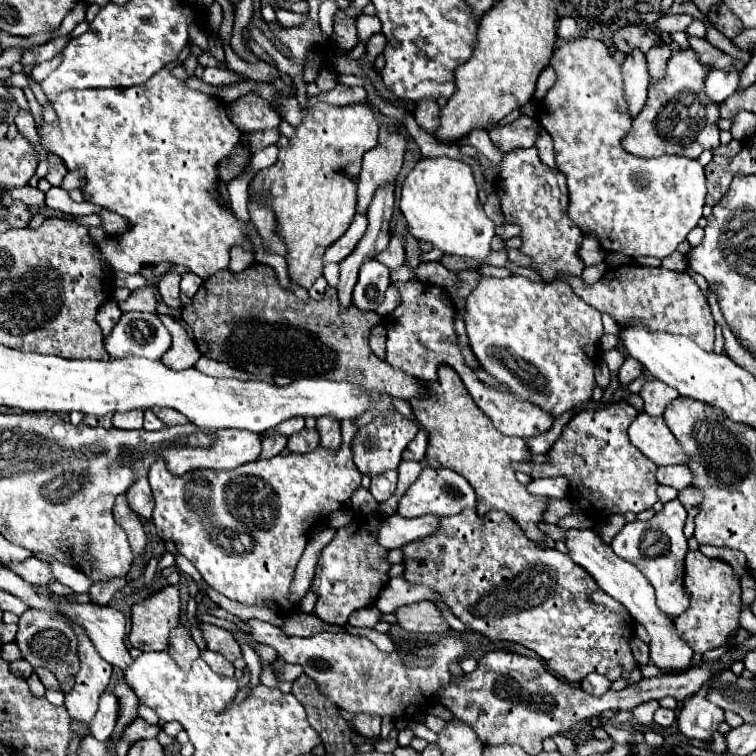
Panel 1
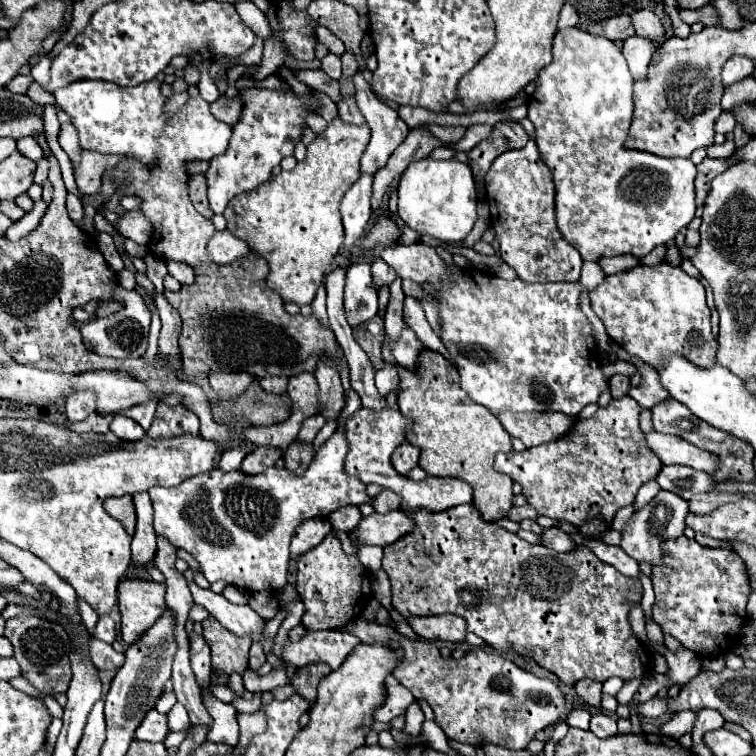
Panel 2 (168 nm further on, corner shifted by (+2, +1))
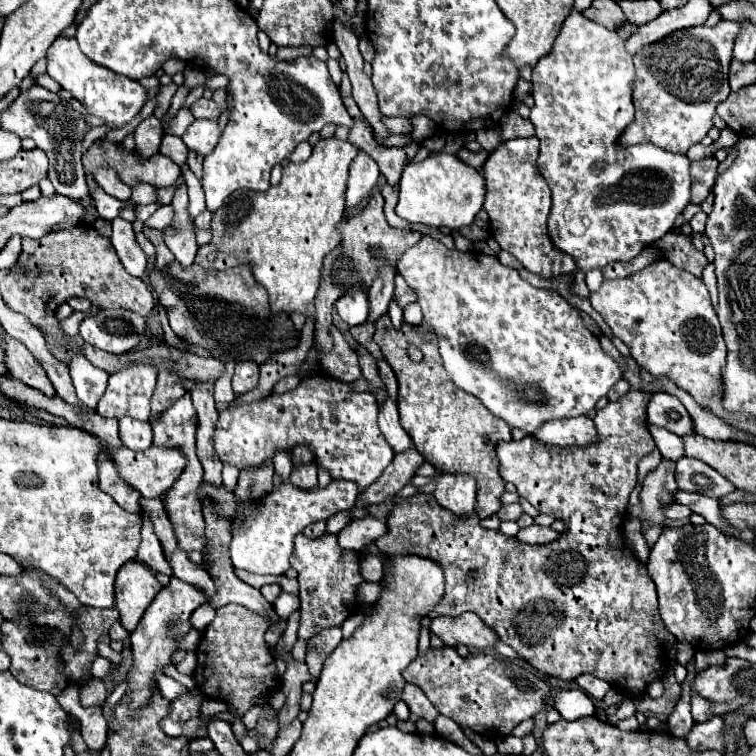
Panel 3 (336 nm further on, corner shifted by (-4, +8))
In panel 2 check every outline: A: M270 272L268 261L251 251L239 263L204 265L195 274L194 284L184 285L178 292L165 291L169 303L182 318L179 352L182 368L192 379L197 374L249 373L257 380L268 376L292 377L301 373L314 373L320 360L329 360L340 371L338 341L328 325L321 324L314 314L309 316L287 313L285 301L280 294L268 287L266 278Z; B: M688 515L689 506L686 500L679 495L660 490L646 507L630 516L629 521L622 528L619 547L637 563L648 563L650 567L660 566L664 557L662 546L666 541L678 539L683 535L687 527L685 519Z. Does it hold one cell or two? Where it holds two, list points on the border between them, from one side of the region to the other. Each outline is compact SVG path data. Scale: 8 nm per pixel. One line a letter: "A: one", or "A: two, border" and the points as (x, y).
A: one
B: one

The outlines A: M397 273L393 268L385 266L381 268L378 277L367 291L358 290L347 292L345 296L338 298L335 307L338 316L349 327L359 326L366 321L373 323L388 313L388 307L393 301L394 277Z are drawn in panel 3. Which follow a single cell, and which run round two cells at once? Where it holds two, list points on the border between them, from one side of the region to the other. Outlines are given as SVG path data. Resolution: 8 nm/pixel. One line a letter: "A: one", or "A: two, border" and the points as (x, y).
A: two, border (367, 291), (368, 306), (367, 320)

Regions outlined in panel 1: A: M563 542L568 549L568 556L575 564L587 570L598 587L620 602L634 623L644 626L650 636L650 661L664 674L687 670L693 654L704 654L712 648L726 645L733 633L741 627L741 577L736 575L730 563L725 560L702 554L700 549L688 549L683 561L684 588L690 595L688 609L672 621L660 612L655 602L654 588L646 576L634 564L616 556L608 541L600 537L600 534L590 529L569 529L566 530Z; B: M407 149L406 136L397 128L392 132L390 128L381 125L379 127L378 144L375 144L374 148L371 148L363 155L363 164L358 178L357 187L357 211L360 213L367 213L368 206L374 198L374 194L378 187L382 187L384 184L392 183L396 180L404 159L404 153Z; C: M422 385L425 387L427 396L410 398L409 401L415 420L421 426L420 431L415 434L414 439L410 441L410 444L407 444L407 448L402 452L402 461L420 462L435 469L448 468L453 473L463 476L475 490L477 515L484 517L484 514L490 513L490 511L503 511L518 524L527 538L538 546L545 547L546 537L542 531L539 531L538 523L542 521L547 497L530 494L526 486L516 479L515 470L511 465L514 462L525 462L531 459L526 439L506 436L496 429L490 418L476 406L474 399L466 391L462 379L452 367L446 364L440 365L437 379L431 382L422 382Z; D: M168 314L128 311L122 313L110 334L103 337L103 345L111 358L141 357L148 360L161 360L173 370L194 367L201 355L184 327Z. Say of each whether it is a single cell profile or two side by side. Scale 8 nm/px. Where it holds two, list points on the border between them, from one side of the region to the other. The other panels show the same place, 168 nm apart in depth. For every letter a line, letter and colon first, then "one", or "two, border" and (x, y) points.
A: two, border (673, 621), (672, 623), (677, 634), (694, 653)
B: one
C: two, border (421, 426), (426, 432), (427, 439), (424, 462)
D: two, border (157, 314), (157, 317), (170, 336), (170, 346), (164, 352), (161, 359)

